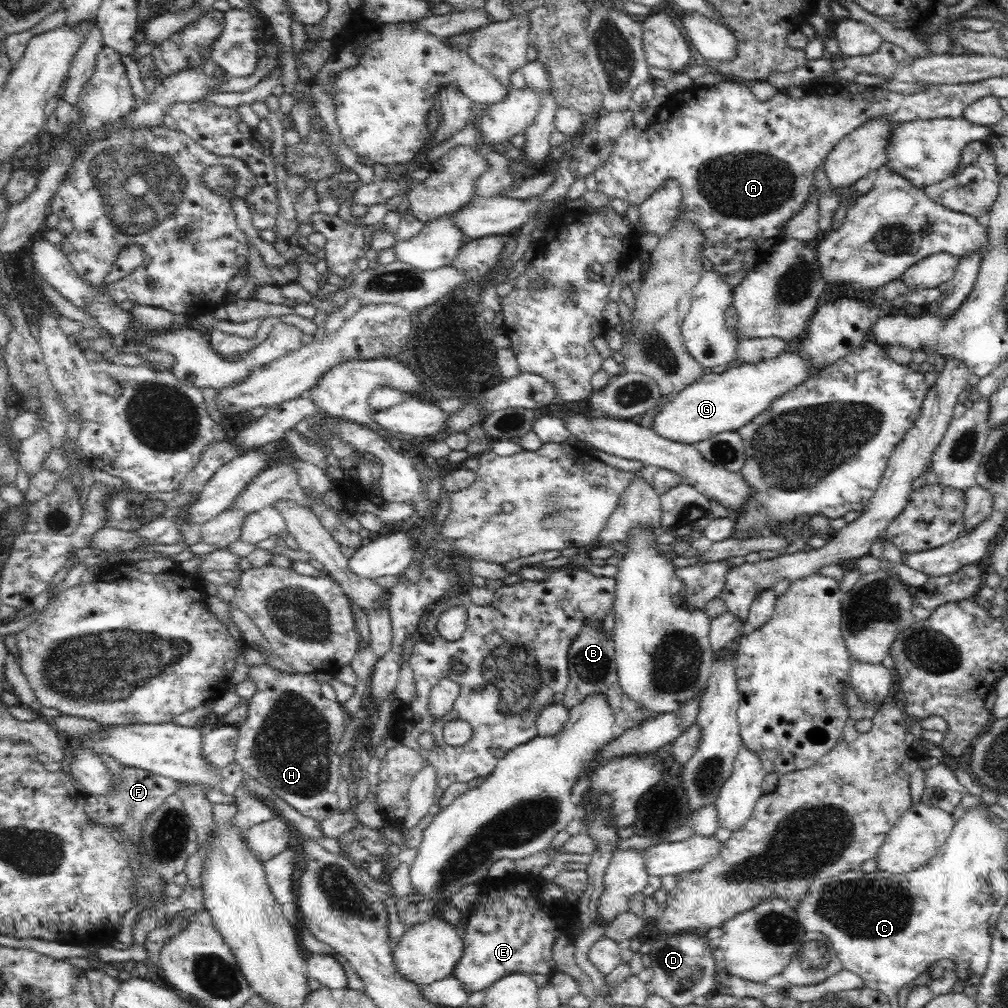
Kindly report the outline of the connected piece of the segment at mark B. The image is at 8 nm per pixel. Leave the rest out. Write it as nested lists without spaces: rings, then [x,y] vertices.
[[[592,619],[586,623],[570,643],[569,652],[566,656],[566,668],[569,669],[569,682],[564,691],[561,703],[571,709],[580,704],[586,696],[599,694],[603,696],[610,705],[614,713],[615,724],[618,730],[636,728],[648,718],[656,718],[657,712],[652,712],[646,707],[634,703],[620,687],[618,683],[618,673],[616,673],[616,657],[614,654],[613,633],[604,631],[602,621]]]

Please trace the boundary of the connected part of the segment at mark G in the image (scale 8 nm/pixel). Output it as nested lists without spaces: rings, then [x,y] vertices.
[[[794,345],[759,363],[742,363],[722,373],[705,374],[674,394],[671,402],[662,407],[654,418],[652,429],[668,440],[684,444],[698,444],[718,433],[736,431],[765,412],[773,400],[800,386],[806,378],[819,371],[810,367],[800,355]]]

